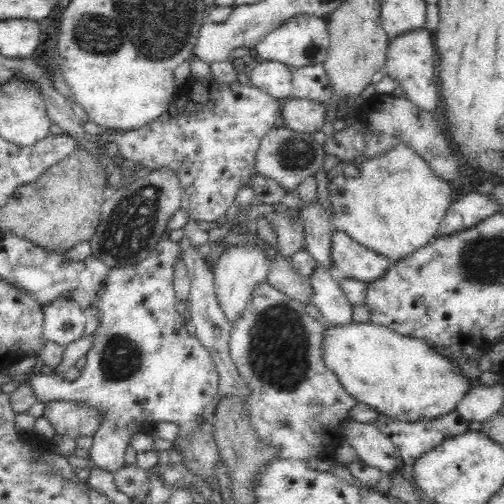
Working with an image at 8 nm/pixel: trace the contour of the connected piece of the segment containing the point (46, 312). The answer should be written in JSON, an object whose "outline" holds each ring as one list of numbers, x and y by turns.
{"outline":[[57,296,43,306,43,334,62,346,79,340,83,336,88,310,78,301]]}

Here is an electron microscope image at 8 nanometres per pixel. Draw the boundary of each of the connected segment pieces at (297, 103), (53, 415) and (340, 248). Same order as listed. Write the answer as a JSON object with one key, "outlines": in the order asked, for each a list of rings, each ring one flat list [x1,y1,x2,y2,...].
{"outlines":[[[289,98,282,101,284,127,298,133,314,133,322,130,326,120,324,105,314,100]],[[48,401,43,417,54,427,56,434,90,436,99,425,101,414,81,402]],[[342,231,331,234,330,260,344,276,365,283,379,279,394,263,354,242]]]}

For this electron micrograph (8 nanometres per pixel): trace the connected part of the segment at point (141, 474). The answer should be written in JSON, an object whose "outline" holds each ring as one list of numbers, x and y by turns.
{"outline":[[124,463,113,473,115,487,125,494,130,502,142,498,150,488,148,483,148,471,138,466,137,463]]}

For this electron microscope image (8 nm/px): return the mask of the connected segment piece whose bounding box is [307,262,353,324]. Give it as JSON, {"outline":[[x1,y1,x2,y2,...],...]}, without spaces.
{"outline":[[317,262,307,279,313,294,310,302,320,310,326,324,348,324,348,321,352,321,353,304,346,298,326,265]]}

